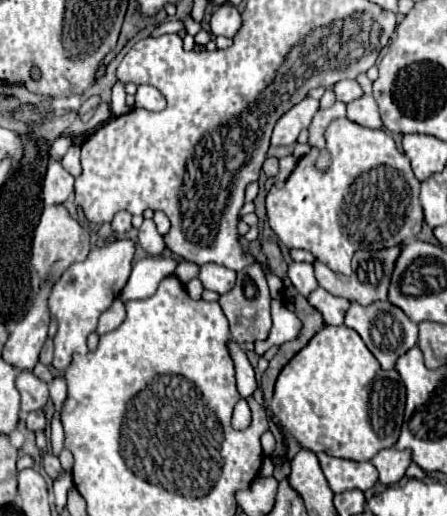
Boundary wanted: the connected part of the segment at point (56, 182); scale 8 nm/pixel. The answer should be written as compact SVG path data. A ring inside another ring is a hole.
M53 161L47 169L43 181L43 199L47 205L65 203L65 199L73 193L75 177L61 165L61 161Z

